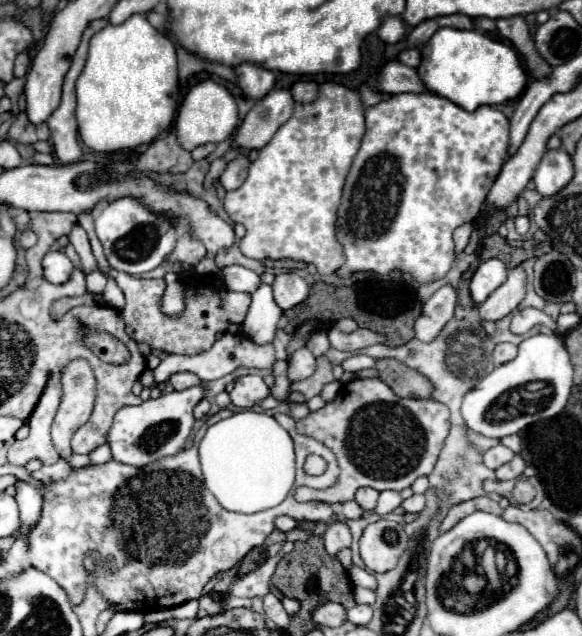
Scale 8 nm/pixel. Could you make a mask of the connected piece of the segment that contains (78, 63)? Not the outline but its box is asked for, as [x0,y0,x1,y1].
[46,19,108,165]

